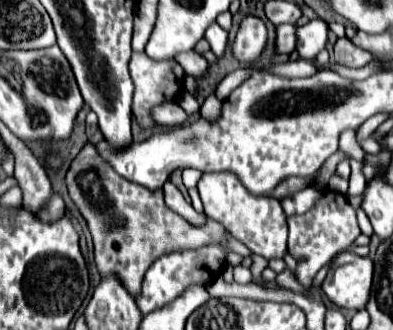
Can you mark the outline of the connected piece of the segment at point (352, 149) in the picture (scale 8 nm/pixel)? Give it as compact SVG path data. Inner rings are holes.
M344 131L344 133L340 135L340 151L350 153L350 155L352 155L354 159L358 159L358 161L364 161L364 159L366 159L366 151L356 143L356 137L354 137L352 131Z

